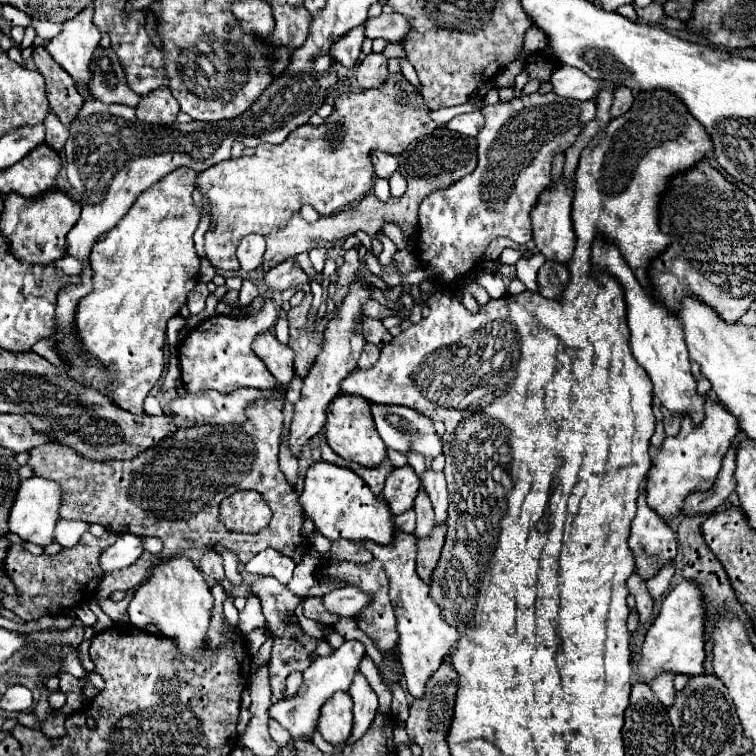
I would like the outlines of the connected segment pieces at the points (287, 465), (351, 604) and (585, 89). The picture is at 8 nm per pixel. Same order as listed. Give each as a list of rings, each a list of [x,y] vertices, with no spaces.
[[[280,449],[280,469],[290,485],[296,485],[298,479],[298,461],[290,455],[288,449]]]
[[[344,587],[324,597],[328,611],[338,617],[358,617],[368,607],[368,601],[372,601],[372,597],[356,587]]]
[[[560,65],[556,73],[552,73],[552,91],[566,99],[576,101],[588,101],[594,99],[600,91],[600,81],[584,75],[580,69],[574,69],[570,65]]]

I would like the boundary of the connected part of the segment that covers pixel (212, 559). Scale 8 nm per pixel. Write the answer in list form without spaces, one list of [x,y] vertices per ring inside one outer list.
[[[208,549],[208,553],[200,561],[200,571],[210,577],[214,583],[224,581],[224,567],[222,567],[222,557],[214,553],[214,549]]]

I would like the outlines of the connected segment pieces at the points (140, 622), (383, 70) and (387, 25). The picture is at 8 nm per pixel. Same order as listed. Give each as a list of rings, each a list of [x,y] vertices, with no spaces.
[[[176,555],[152,569],[152,575],[136,589],[128,613],[132,625],[140,629],[154,625],[162,635],[172,637],[182,655],[200,657],[204,655],[204,635],[208,631],[212,603],[210,587],[192,559],[188,555]]]
[[[368,53],[358,65],[358,83],[364,89],[376,89],[388,81],[388,59],[382,53]]]
[[[382,13],[380,17],[370,17],[366,21],[366,27],[364,27],[364,35],[368,39],[376,39],[376,37],[382,37],[390,43],[396,43],[400,39],[404,39],[410,31],[410,23],[404,15],[400,13]]]

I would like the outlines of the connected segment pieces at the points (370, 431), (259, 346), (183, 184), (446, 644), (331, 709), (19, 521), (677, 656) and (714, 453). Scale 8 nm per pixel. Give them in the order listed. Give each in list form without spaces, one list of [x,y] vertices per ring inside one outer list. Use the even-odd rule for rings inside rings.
[[[338,395],[332,405],[328,407],[328,419],[324,425],[324,437],[326,443],[332,447],[334,453],[338,453],[342,459],[356,461],[358,465],[366,467],[378,467],[382,459],[386,459],[386,445],[380,439],[380,435],[374,429],[370,403],[356,395]]]
[[[272,331],[260,333],[260,337],[256,337],[256,341],[252,343],[252,351],[256,353],[256,357],[264,359],[264,365],[278,383],[290,383],[290,379],[294,377],[294,351],[288,345],[278,343]]]
[[[182,167],[140,193],[124,219],[120,219],[120,223],[108,231],[108,237],[96,243],[90,253],[94,271],[92,293],[80,299],[76,309],[76,333],[84,345],[84,351],[108,369],[108,395],[112,403],[134,415],[144,415],[142,403],[164,371],[162,349],[166,342],[166,321],[180,311],[180,307],[186,303],[188,291],[192,291],[198,283],[196,275],[200,269],[200,259],[192,239],[200,221],[200,211],[192,201],[196,175],[196,171]]]
[[[396,531],[392,545],[376,545],[372,541],[364,541],[364,547],[372,551],[374,559],[378,559],[384,565],[386,577],[390,581],[390,599],[396,613],[396,629],[398,629],[398,651],[400,661],[404,669],[404,681],[406,689],[414,699],[424,697],[426,683],[432,677],[432,673],[444,663],[450,661],[452,649],[456,649],[456,641],[460,633],[456,633],[454,627],[446,625],[438,605],[428,597],[430,587],[416,577],[416,537],[410,533]]]
[[[334,693],[320,709],[318,731],[332,745],[342,745],[352,731],[352,697],[348,693]]]
[[[42,477],[24,479],[20,489],[18,489],[16,503],[10,511],[10,521],[8,521],[10,531],[16,533],[20,539],[24,539],[28,543],[34,543],[34,545],[40,545],[40,547],[52,545],[54,543],[54,527],[60,519],[60,513],[58,513],[60,501],[62,501],[60,485],[56,485],[54,481],[42,479]]]
[[[692,581],[678,583],[662,601],[660,615],[654,619],[650,629],[646,631],[646,639],[642,643],[640,661],[638,661],[638,679],[652,683],[658,673],[678,673],[678,675],[700,675],[704,673],[704,609],[702,609],[702,593]]]
[[[706,399],[706,417],[700,425],[694,425],[688,417],[684,417],[680,433],[674,439],[664,439],[656,457],[652,459],[652,467],[646,479],[646,503],[662,517],[664,523],[670,523],[682,515],[684,499],[688,495],[696,491],[704,493],[712,487],[716,473],[720,471],[722,457],[734,443],[738,431],[738,419],[730,415],[720,401]]]

